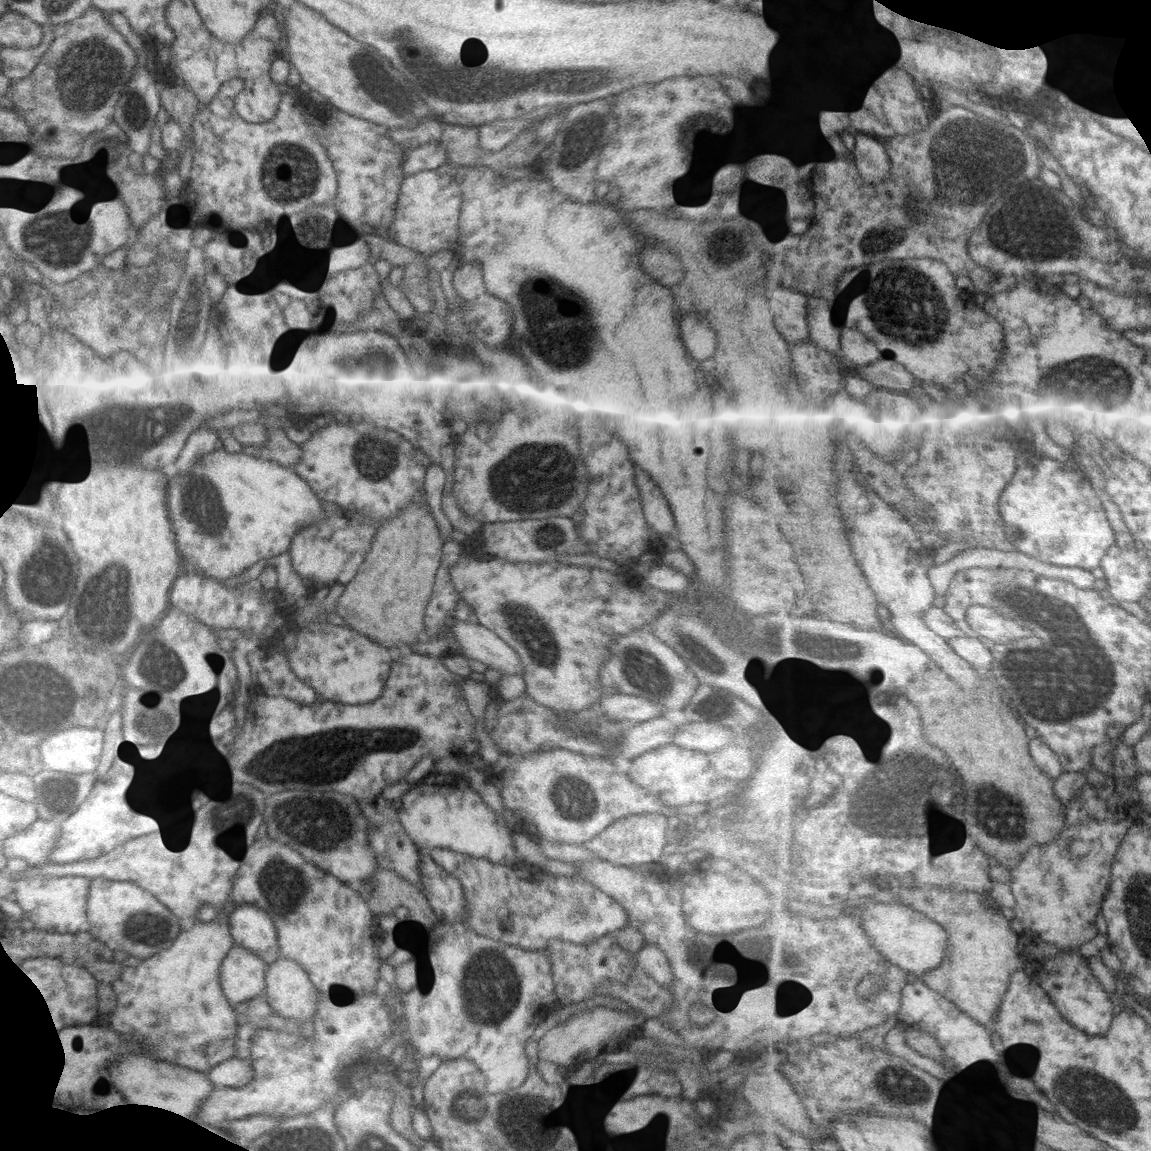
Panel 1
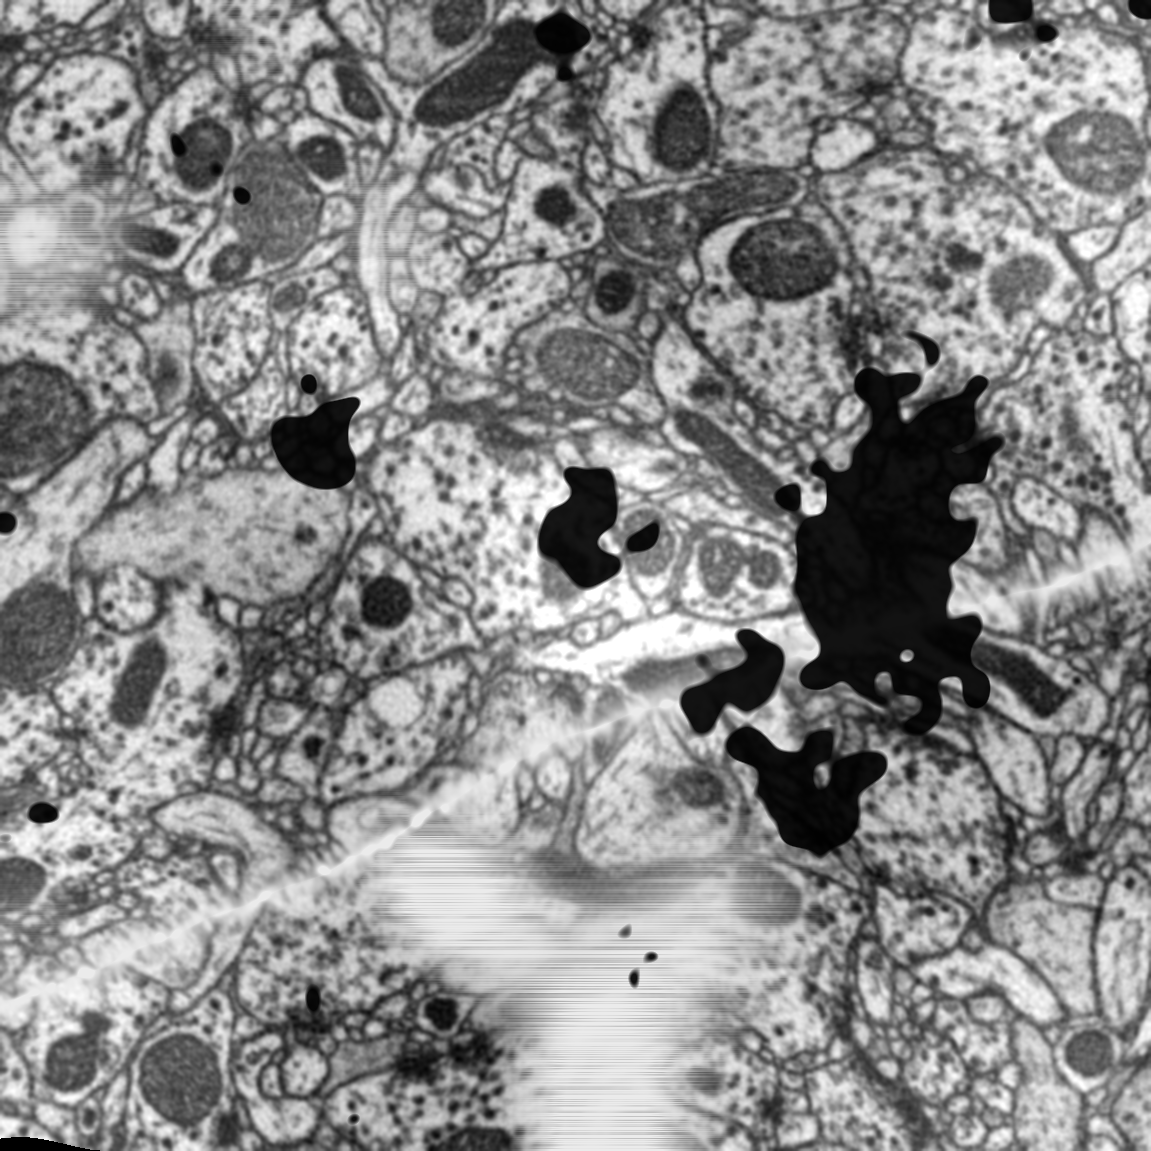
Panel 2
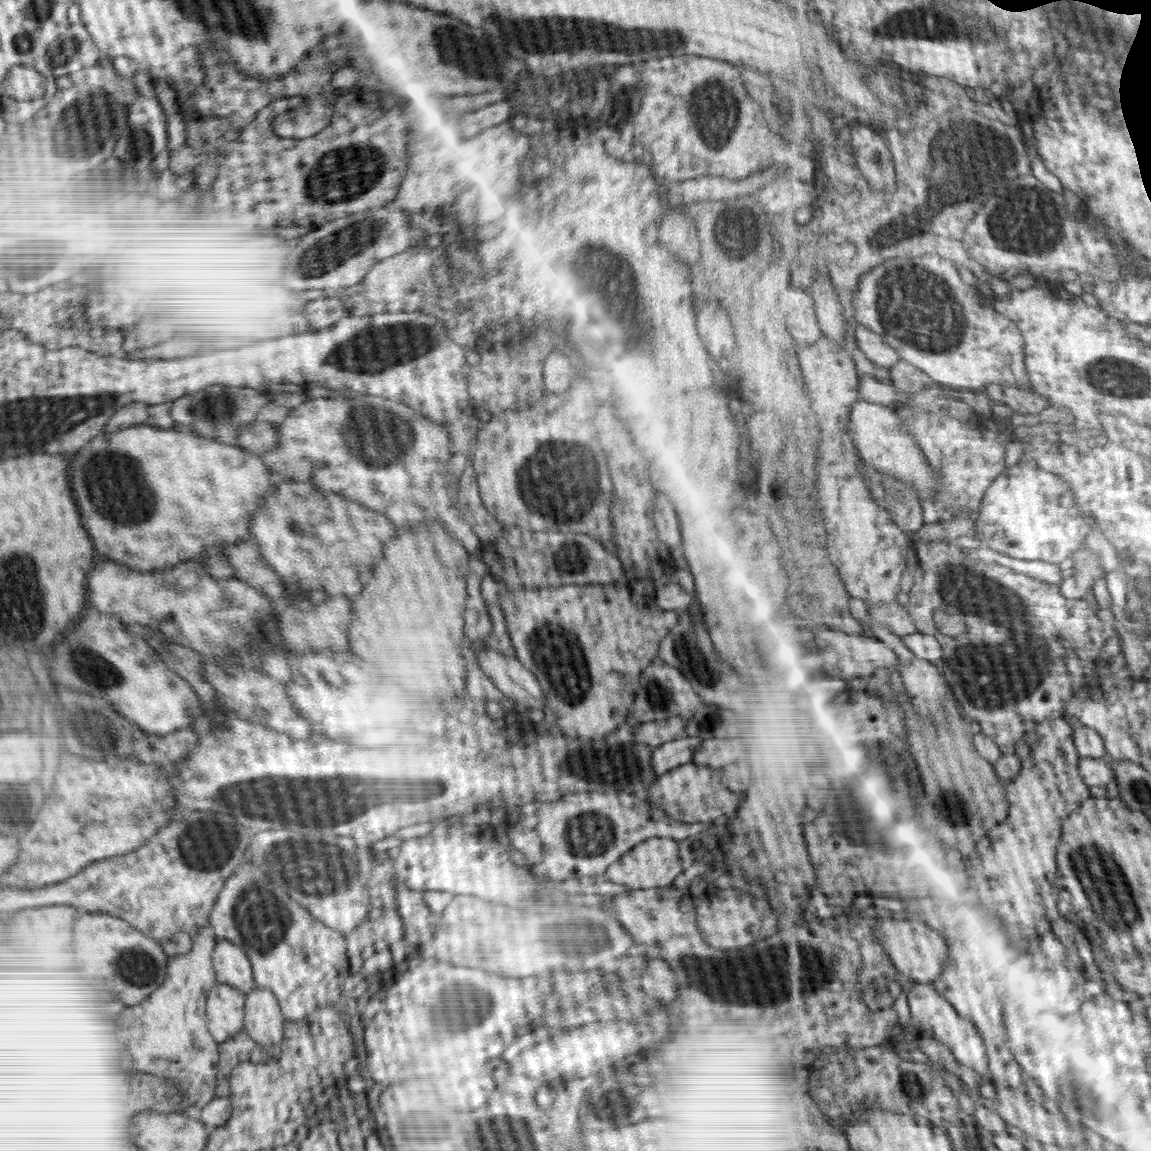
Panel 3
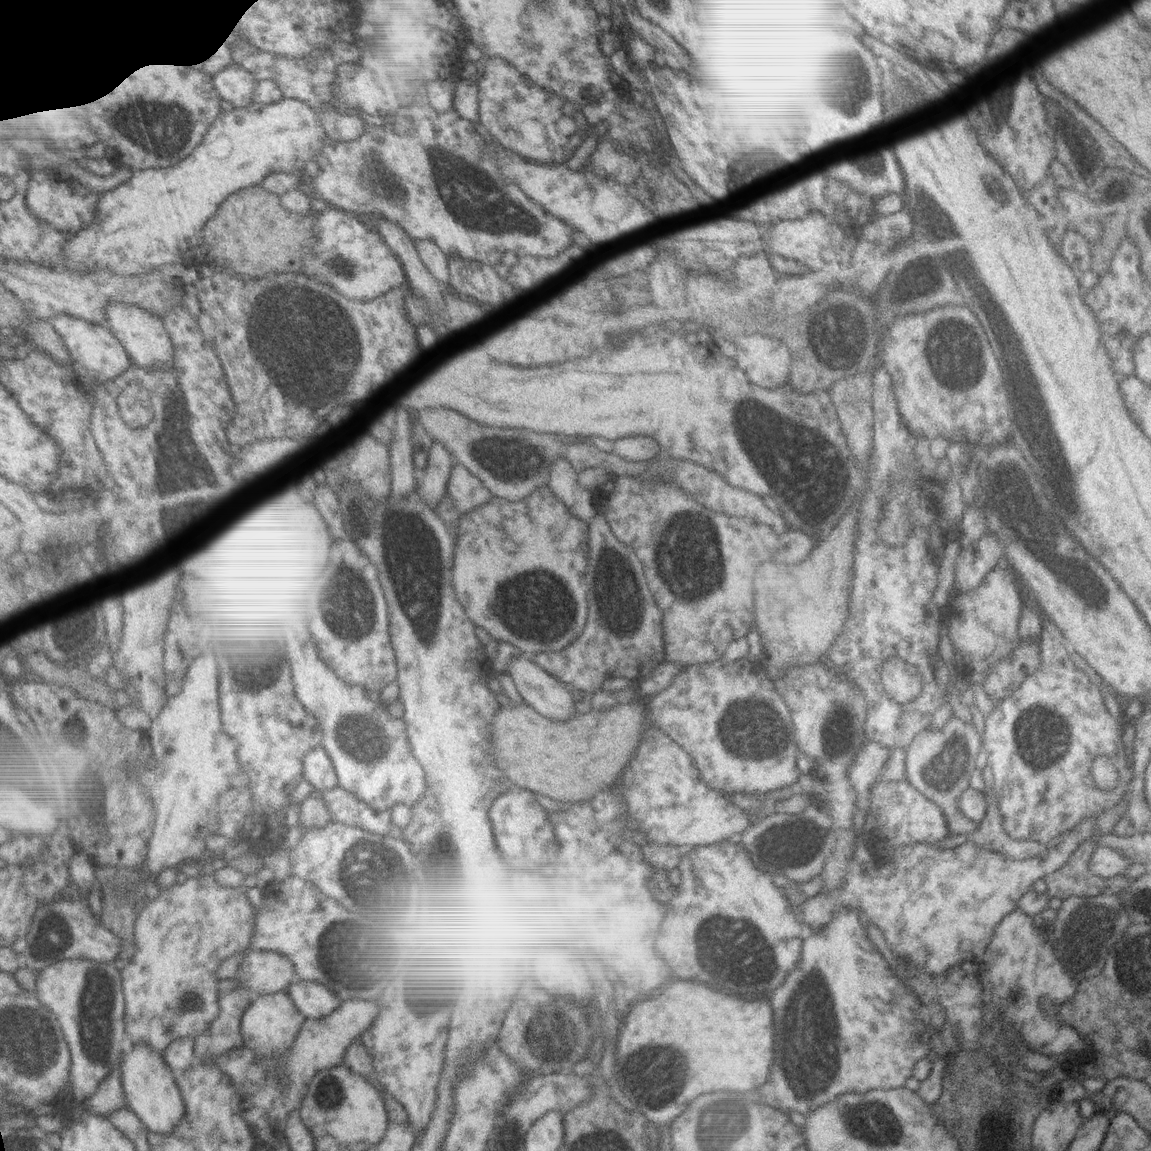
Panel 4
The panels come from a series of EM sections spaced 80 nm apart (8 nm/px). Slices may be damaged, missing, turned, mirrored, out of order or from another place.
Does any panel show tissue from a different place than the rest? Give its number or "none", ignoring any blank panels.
2

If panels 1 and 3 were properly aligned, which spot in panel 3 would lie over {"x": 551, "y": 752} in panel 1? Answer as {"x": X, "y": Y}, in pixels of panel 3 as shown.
{"x": 573, "y": 794}

